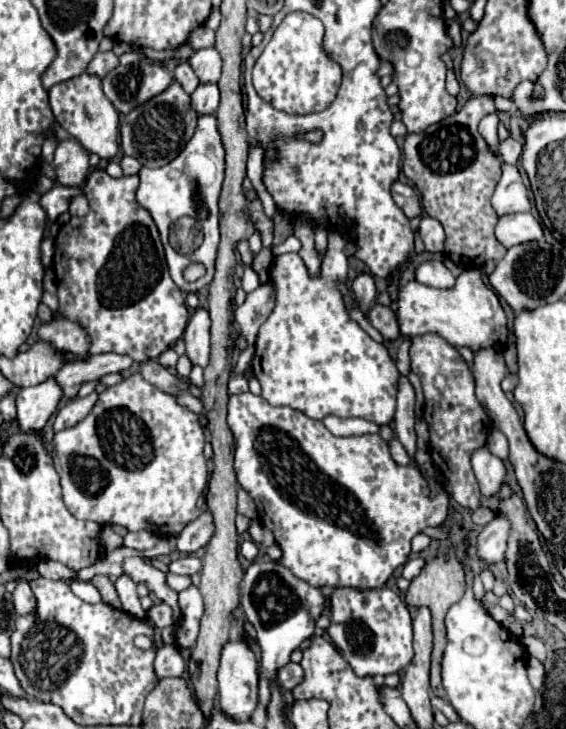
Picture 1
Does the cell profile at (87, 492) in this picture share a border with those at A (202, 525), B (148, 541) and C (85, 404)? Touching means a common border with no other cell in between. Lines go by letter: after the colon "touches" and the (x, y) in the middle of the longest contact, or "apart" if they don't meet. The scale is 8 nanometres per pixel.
A: touches (188, 523)
B: touches (145, 529)
C: touches (82, 419)

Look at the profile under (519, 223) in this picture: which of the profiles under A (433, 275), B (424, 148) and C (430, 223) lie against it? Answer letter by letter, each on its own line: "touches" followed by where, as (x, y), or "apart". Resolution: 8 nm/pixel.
A: apart
B: touches (495, 236)
C: apart

